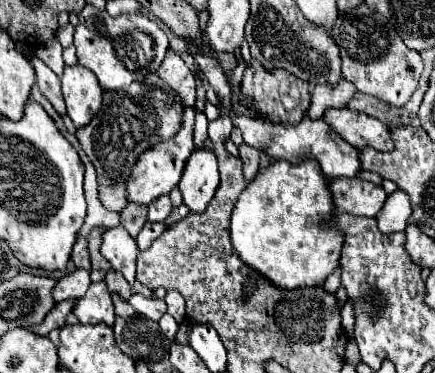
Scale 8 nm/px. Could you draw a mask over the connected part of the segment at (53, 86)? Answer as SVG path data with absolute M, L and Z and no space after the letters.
M38 57L32 59L32 65L34 65L34 69L36 69L36 83L38 83L42 95L54 105L54 109L56 109L60 115L66 115L66 105L64 105L62 91L60 91L60 79L56 77L56 73L50 71L50 67L44 65Z

